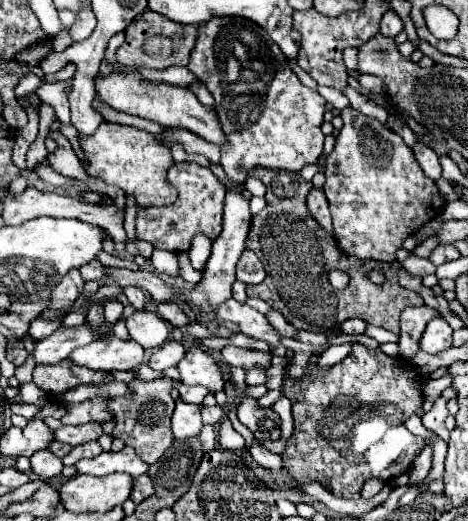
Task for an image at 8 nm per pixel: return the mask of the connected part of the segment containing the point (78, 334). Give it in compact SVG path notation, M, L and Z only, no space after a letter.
M87 325L81 327L59 327L51 337L37 341L33 359L35 363L59 363L67 359L67 355L73 351L73 347L81 347L83 343L95 341L99 335Z

